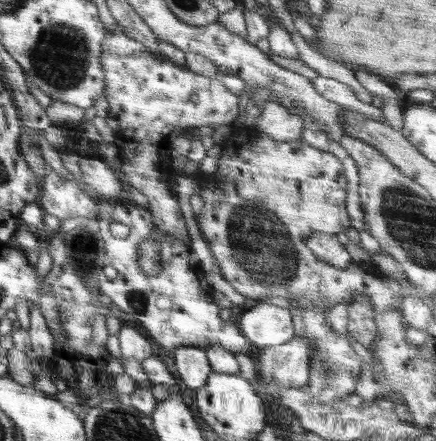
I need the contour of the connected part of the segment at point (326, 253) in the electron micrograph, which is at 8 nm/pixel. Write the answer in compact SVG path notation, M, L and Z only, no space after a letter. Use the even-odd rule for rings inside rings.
M315 232L306 241L307 247L322 261L330 265L344 269L350 263L351 256L345 249L345 245L339 242L337 236Z

